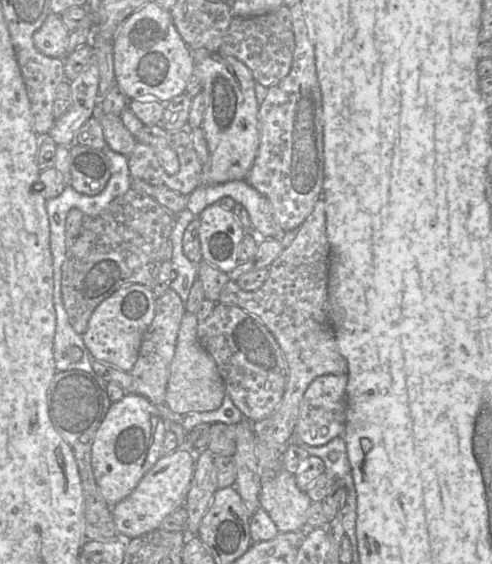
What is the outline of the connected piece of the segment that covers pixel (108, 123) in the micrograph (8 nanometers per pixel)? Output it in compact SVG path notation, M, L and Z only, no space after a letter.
M98 103L93 117L100 120L106 144L115 152L128 156L138 141L125 127L120 115L103 114L101 103Z

